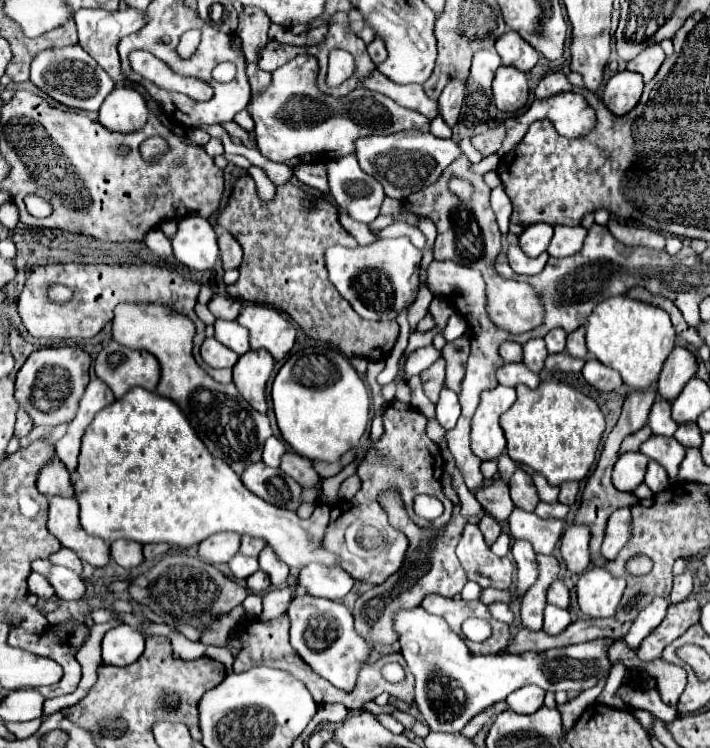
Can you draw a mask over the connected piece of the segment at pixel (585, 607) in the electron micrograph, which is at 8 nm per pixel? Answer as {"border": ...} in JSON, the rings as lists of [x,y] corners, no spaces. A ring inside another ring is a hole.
{"border":[[[594,566],[580,574],[576,584],[578,606],[586,616],[608,618],[616,612],[626,580],[614,578],[606,566]]]}

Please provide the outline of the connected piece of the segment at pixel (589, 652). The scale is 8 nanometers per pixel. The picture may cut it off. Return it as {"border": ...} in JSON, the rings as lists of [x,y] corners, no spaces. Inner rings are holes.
{"border":[[[424,608],[398,612],[396,632],[400,634],[406,666],[416,678],[414,704],[422,712],[430,730],[436,732],[460,732],[472,716],[484,712],[484,708],[490,708],[500,700],[506,700],[510,692],[528,684],[536,684],[550,692],[564,690],[580,694],[582,690],[596,686],[596,682],[604,678],[612,666],[606,658],[606,648],[612,640],[592,640],[544,652],[500,652],[472,656],[464,640],[448,628],[446,620],[428,614]]]}

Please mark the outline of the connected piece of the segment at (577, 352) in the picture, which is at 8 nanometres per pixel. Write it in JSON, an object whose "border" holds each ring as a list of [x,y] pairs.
{"border":[[[582,326],[578,330],[574,330],[574,332],[568,334],[566,352],[570,356],[574,356],[574,358],[582,358],[582,360],[588,358],[588,350],[586,350],[586,344],[584,344],[584,328]]]}

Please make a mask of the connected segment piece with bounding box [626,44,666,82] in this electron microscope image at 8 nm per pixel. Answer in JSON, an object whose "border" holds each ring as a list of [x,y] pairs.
{"border":[[[652,44],[652,46],[646,48],[642,54],[638,54],[634,60],[630,60],[630,62],[626,64],[626,70],[642,74],[644,82],[650,82],[650,80],[656,76],[658,68],[662,66],[664,58],[666,58],[666,56],[664,56],[660,44]]]}

